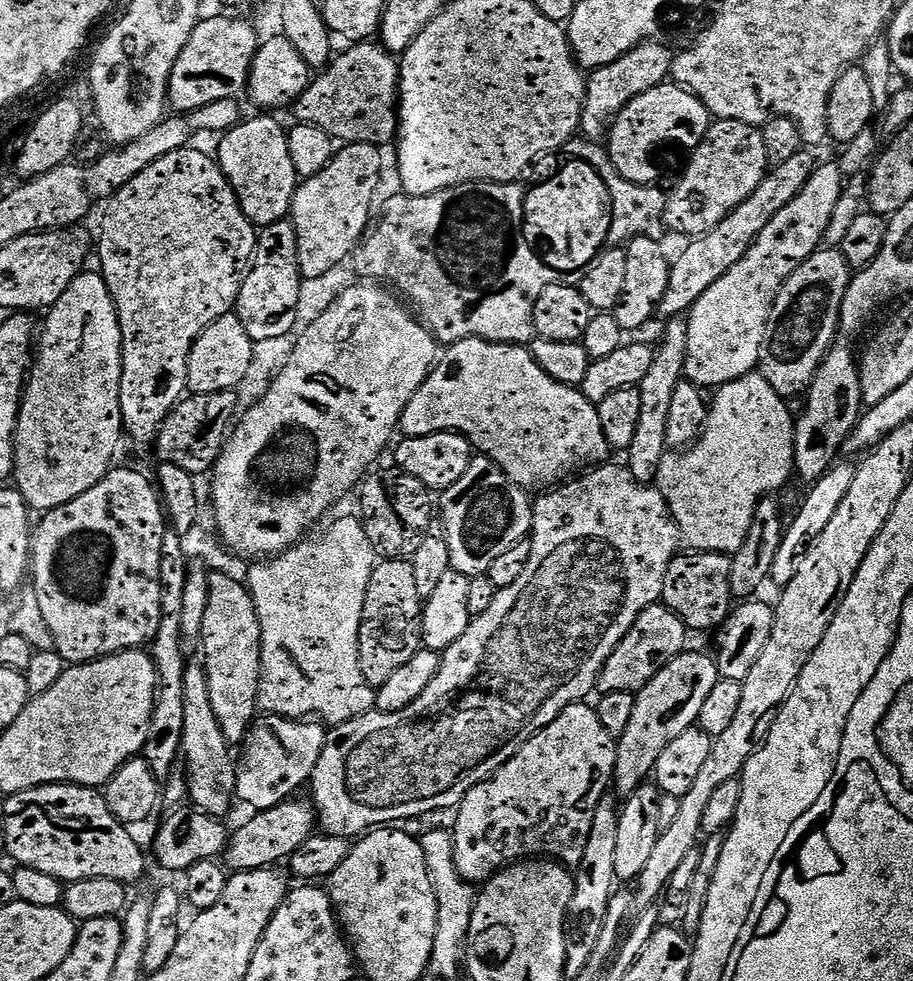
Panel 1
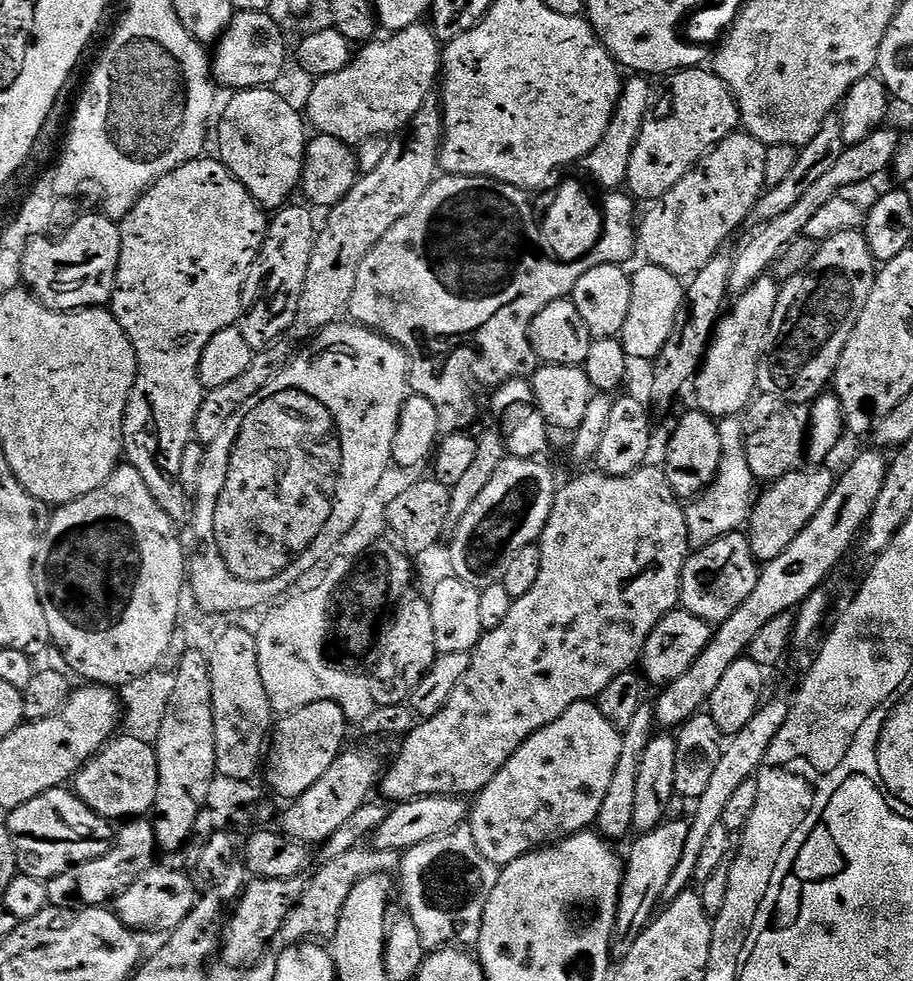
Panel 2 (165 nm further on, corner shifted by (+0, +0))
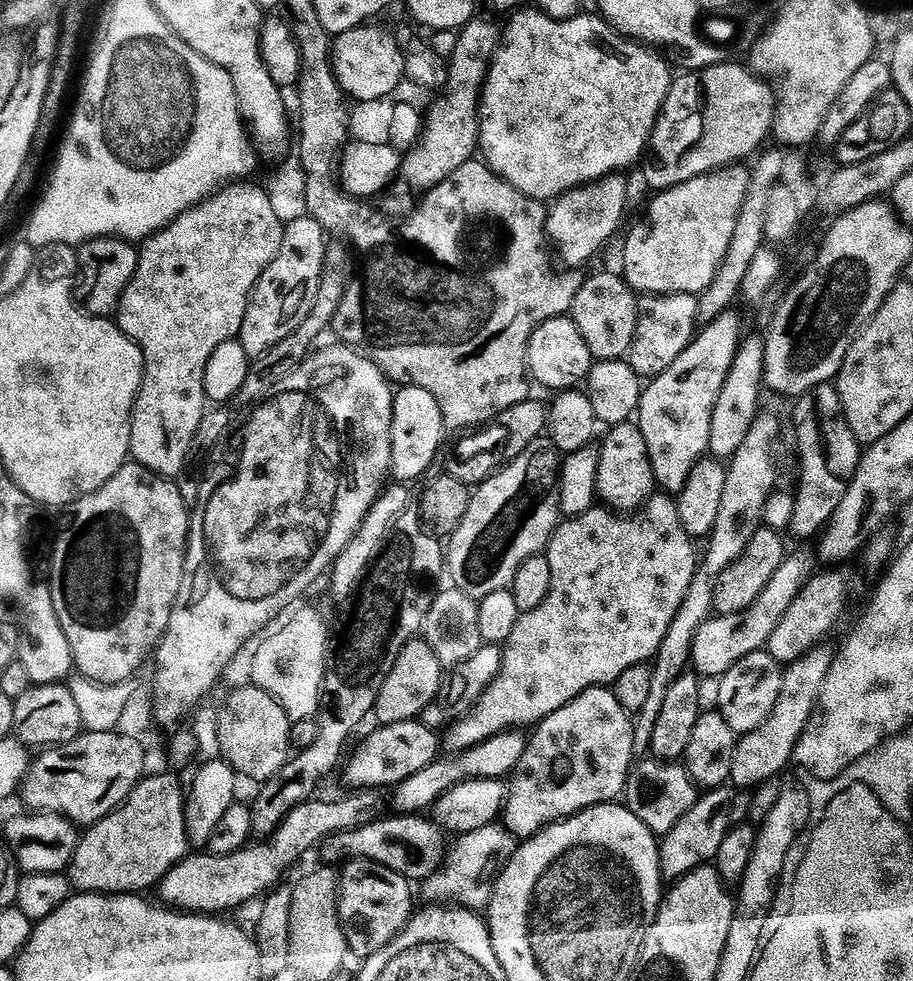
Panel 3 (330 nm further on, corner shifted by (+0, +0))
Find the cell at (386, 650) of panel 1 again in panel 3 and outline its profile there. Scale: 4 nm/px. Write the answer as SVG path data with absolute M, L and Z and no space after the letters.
M427 639L412 640L405 643L396 655L394 666L382 682L382 690L376 699L374 720L377 725L397 724L407 720L415 720L432 703L437 703L440 690L446 680L446 668L441 664L438 654L428 644Z

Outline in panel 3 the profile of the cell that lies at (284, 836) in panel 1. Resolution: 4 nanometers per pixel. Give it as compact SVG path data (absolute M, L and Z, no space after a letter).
M419 719L385 724L377 727L356 748L356 753L343 765L344 780L352 790L385 790L401 784L410 774L418 774L426 766L436 763L442 752L442 740Z

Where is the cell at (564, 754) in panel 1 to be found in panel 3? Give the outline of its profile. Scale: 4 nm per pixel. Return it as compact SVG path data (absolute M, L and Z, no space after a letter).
M611 687L586 690L565 708L548 717L535 729L536 737L527 741L522 758L506 784L502 824L513 837L536 836L547 824L557 822L593 808L595 804L615 801L628 786L628 774L634 767L633 717L621 706Z

